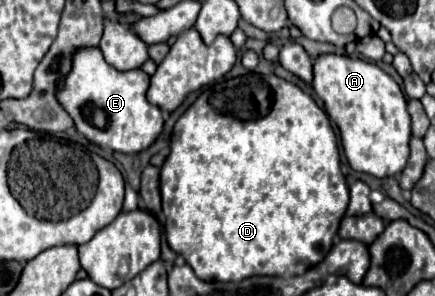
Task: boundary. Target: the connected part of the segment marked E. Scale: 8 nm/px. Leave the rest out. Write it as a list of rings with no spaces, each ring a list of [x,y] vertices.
[[[76,48],[76,56],[72,56],[72,72],[60,78],[56,86],[56,98],[60,106],[72,116],[76,130],[86,136],[90,142],[100,148],[112,148],[116,152],[134,154],[148,148],[158,134],[162,132],[160,108],[146,100],[146,90],[150,84],[150,76],[140,70],[116,70],[110,66],[100,48]]]

